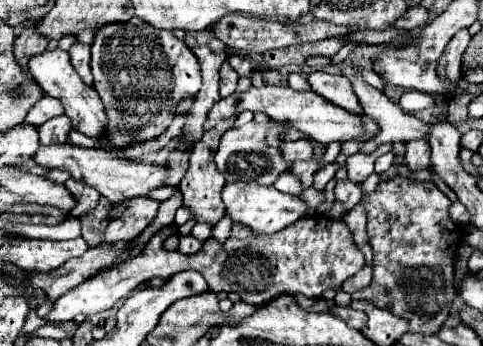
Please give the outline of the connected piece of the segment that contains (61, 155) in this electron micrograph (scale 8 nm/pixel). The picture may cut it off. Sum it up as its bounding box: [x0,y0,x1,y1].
[32,143,168,203]

